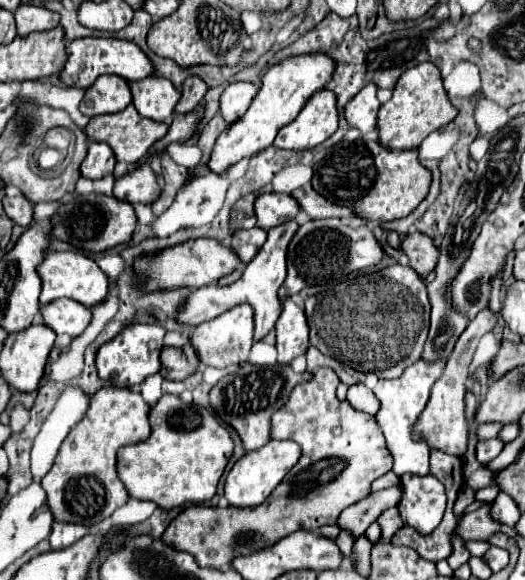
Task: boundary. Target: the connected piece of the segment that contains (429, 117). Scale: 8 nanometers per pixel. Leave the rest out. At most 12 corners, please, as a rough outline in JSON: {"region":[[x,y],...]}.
{"region":[[437,66],[409,68],[377,114],[377,140],[413,150],[457,108]]}

